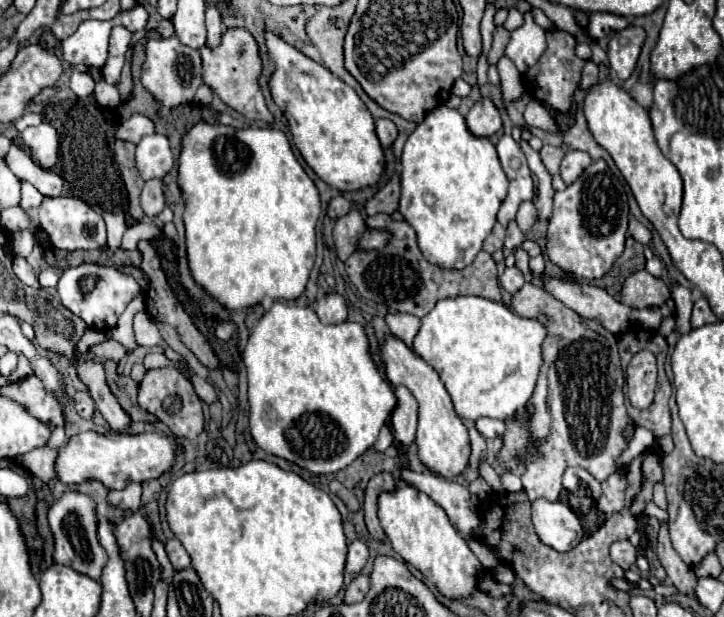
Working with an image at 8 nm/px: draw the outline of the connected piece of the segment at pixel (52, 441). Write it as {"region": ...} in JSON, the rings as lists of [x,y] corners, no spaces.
{"region":[[[58,427],[52,431],[48,443],[44,447],[32,449],[30,453],[24,453],[16,457],[24,469],[28,469],[32,475],[40,477],[44,483],[50,483],[54,477],[54,463],[56,463],[56,449],[64,443],[64,427]]]}

